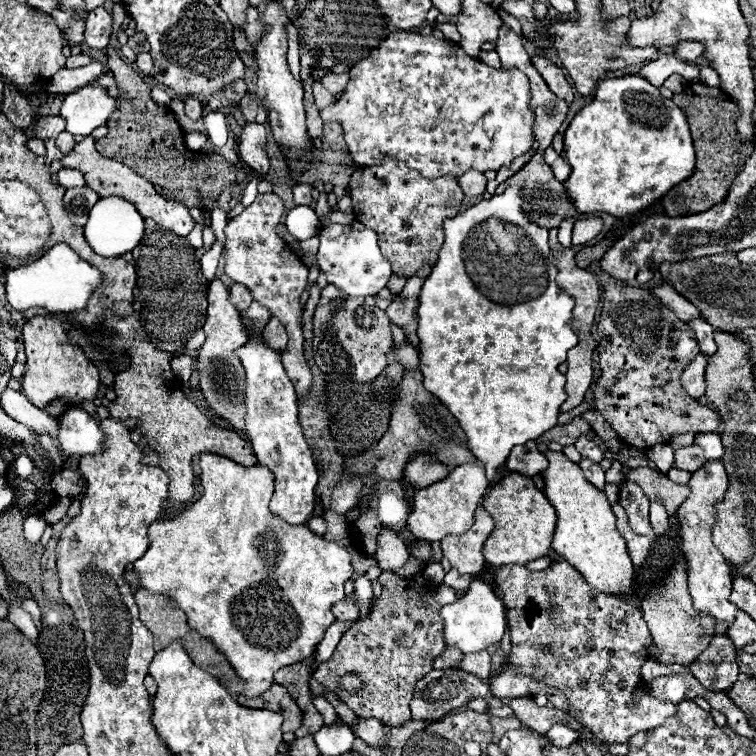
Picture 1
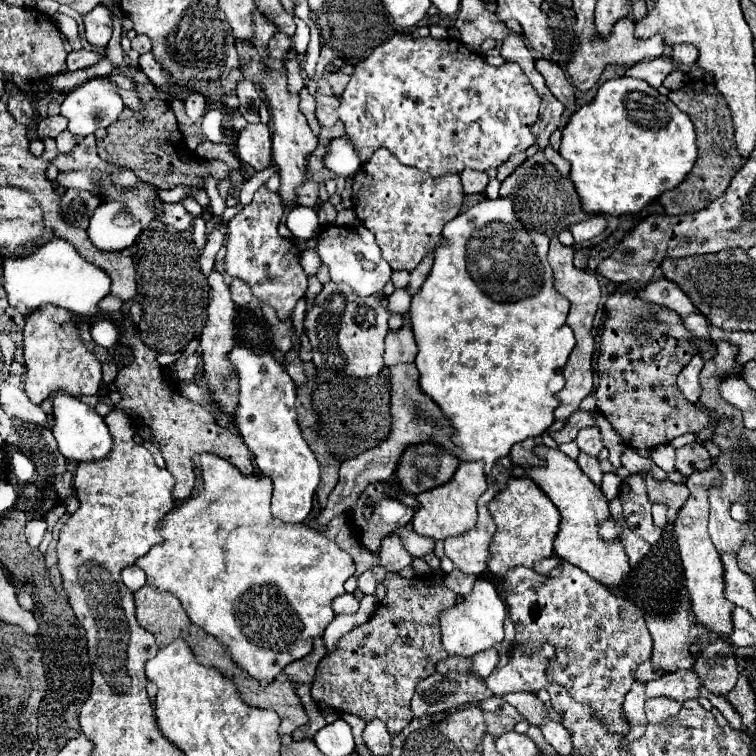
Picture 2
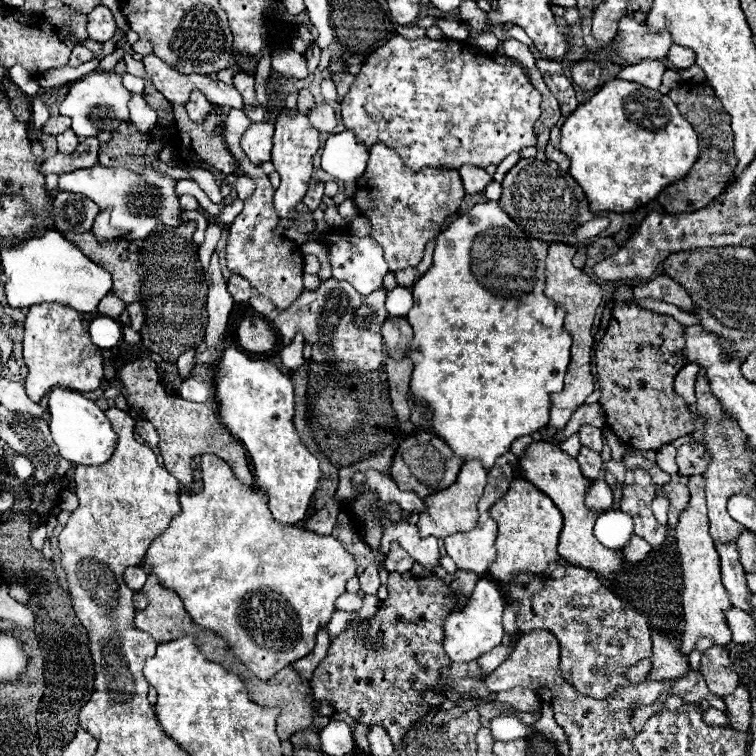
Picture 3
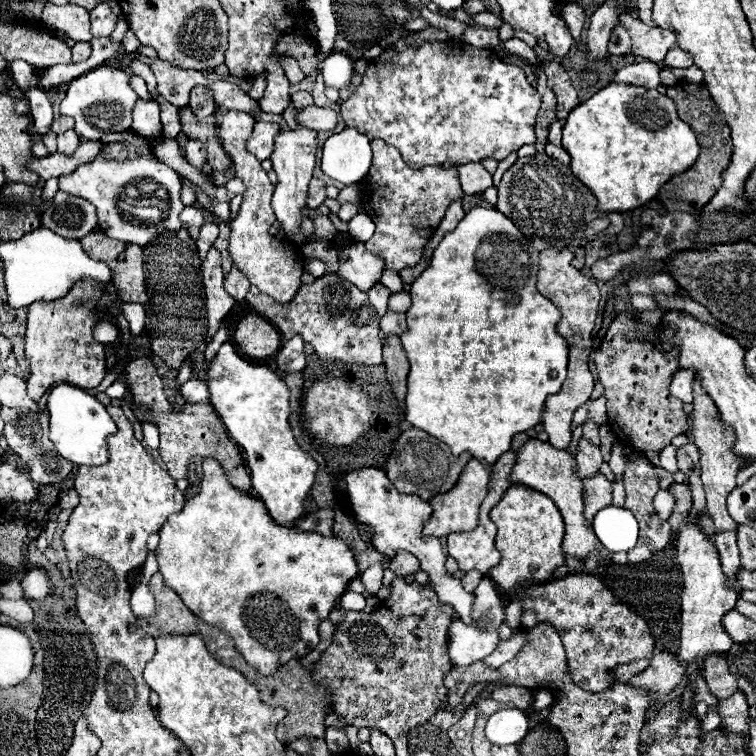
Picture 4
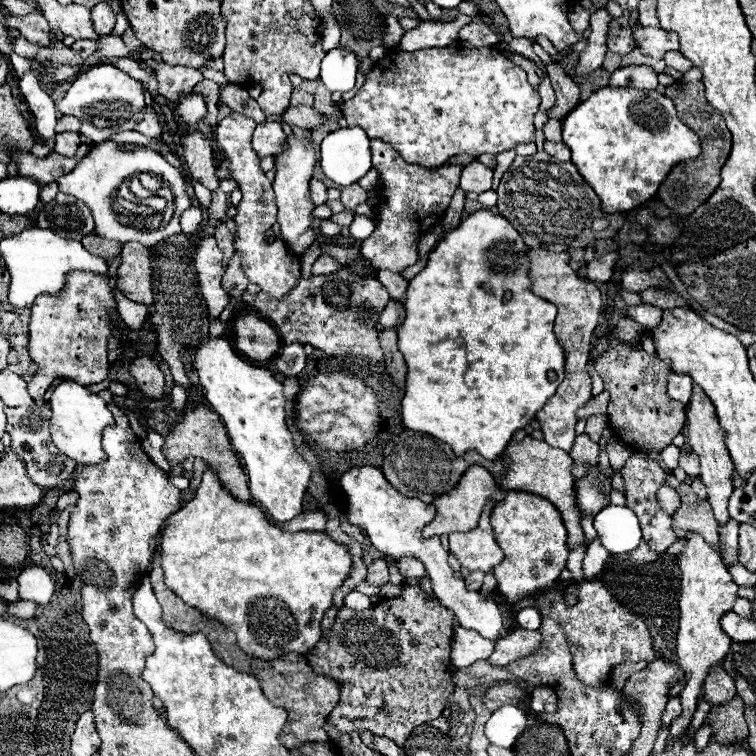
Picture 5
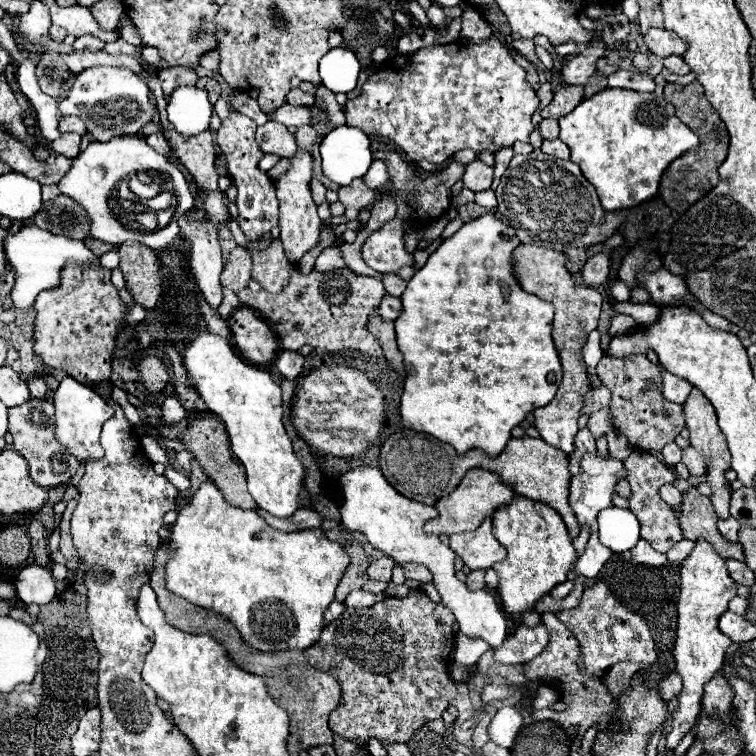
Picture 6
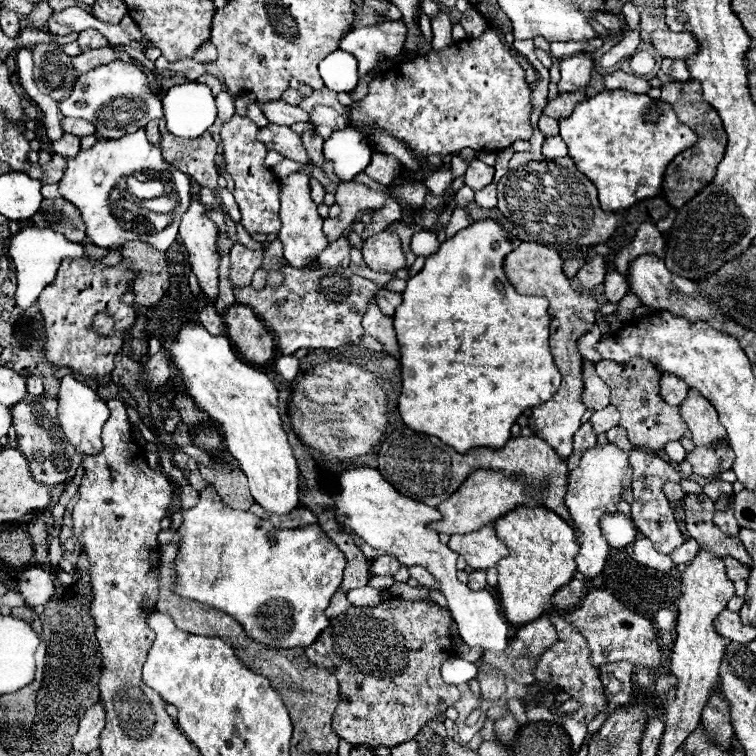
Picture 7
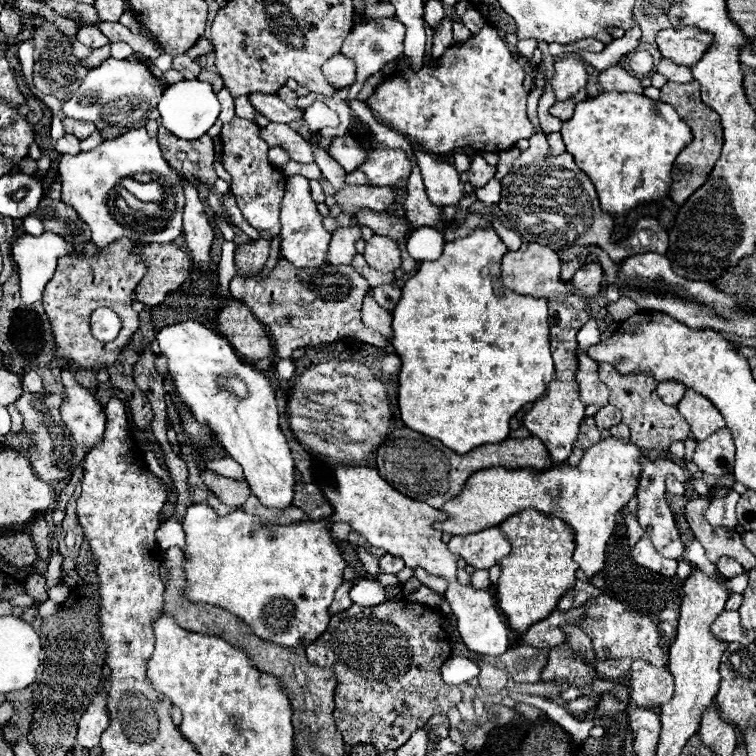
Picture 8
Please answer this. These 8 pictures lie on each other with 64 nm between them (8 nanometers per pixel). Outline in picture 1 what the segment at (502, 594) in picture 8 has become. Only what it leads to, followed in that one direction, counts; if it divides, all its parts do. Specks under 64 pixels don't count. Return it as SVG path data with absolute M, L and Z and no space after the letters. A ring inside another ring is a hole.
M516 472L504 476L498 484L486 490L482 506L494 518L494 530L482 548L488 564L492 566L526 564L550 552L556 528L556 510L546 500L546 496L534 486L532 478L526 478Z

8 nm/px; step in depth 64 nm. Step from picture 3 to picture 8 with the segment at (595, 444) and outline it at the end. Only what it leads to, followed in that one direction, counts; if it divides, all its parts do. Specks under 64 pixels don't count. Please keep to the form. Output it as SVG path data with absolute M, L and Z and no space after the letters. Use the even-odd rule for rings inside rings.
M612 404L600 408L600 410L594 414L596 426L598 426L600 430L608 430L608 428L620 424L620 418L622 418L622 416L620 416L620 410L618 410L616 406L612 406Z

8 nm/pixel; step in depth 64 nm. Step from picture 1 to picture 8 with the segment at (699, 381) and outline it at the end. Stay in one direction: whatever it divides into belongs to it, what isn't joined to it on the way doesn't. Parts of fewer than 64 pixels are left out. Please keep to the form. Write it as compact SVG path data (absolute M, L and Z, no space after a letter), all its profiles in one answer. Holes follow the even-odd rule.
M660 382L658 384L658 396L662 398L664 404L670 404L670 406L676 406L682 400L684 392L686 392L686 386L680 382Z

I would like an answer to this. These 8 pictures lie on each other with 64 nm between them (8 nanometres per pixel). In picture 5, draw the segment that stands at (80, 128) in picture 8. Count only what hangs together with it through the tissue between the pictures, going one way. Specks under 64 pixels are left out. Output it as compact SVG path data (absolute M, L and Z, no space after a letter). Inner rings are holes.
M62 116L56 124L56 132L78 132L80 128L80 120L76 120L76 116Z

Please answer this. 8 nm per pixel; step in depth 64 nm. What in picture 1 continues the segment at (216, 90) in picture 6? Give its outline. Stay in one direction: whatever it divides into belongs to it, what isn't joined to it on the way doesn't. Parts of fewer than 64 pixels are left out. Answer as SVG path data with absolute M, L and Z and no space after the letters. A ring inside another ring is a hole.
M188 98L184 104L186 104L186 116L188 116L190 120L198 120L198 118L202 118L204 106L202 106L200 100L196 100L196 98Z

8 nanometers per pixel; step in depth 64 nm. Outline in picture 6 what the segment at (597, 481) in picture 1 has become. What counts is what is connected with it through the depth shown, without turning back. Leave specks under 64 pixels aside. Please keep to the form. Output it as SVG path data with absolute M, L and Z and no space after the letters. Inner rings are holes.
M582 428L578 430L576 438L574 438L574 452L570 454L570 472L572 474L578 474L580 472L580 460L586 456L586 454L592 454L596 452L596 440L594 436L588 432L588 428Z

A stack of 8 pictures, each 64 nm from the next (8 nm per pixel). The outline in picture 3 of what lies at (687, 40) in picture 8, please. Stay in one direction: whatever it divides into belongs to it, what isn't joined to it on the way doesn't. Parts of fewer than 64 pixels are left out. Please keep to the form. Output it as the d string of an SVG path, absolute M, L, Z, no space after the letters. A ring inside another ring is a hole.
M624 16L618 24L618 36L604 48L608 48L608 58L620 58L628 64L634 64L644 58L662 60L666 58L672 46L672 38L666 30L646 32L644 24L636 22L630 16Z

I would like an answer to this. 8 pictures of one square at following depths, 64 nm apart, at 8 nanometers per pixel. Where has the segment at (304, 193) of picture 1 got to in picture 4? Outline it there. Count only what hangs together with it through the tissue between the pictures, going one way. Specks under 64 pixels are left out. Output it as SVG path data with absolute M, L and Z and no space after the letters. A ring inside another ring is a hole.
M312 178L310 180L310 190L308 190L308 200L306 200L306 206L308 208L318 208L324 200L326 200L326 192L324 192L324 182L318 180L318 178Z

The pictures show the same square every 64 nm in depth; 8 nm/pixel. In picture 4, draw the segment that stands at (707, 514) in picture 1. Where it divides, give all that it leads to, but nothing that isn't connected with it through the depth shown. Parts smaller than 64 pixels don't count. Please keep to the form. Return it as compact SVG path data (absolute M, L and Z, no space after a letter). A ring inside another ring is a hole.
M690 476L688 486L692 490L692 508L690 508L690 520L678 530L676 540L676 556L680 562L680 570L684 576L684 588L680 596L682 604L682 632L680 632L680 652L678 658L682 662L692 662L696 656L706 658L710 654L724 654L732 646L732 638L728 632L724 632L722 618L724 612L732 610L736 606L736 594L728 586L728 580L720 568L718 550L712 544L712 540L706 538L704 530L698 524L700 514L706 508L704 488L700 482L700 476Z

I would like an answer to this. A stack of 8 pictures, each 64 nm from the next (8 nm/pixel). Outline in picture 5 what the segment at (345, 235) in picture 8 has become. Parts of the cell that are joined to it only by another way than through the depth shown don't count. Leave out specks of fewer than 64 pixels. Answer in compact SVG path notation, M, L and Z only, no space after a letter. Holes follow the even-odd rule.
M318 256L318 260L314 262L314 266L312 266L312 274L316 274L316 276L324 276L324 274L330 274L330 272L336 272L336 270L340 270L342 266L340 264L336 264L330 256Z

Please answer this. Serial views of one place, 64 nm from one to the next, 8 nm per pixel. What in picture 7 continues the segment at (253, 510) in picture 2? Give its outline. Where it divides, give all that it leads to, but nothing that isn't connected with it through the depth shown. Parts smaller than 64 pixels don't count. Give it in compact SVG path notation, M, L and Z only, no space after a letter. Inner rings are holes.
M206 486L198 504L184 510L178 536L174 592L232 614L258 644L308 648L328 626L324 610L342 582L346 558L318 524L280 532L252 512L228 508L216 490Z

